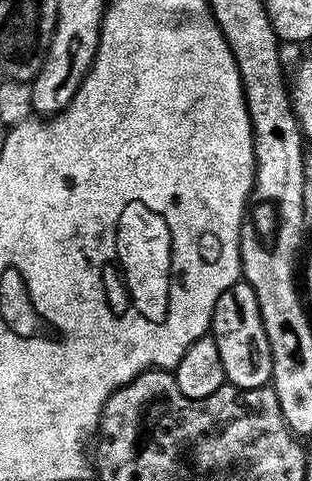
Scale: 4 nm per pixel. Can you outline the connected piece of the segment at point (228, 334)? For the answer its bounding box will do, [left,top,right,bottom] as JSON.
[210,282,271,388]

